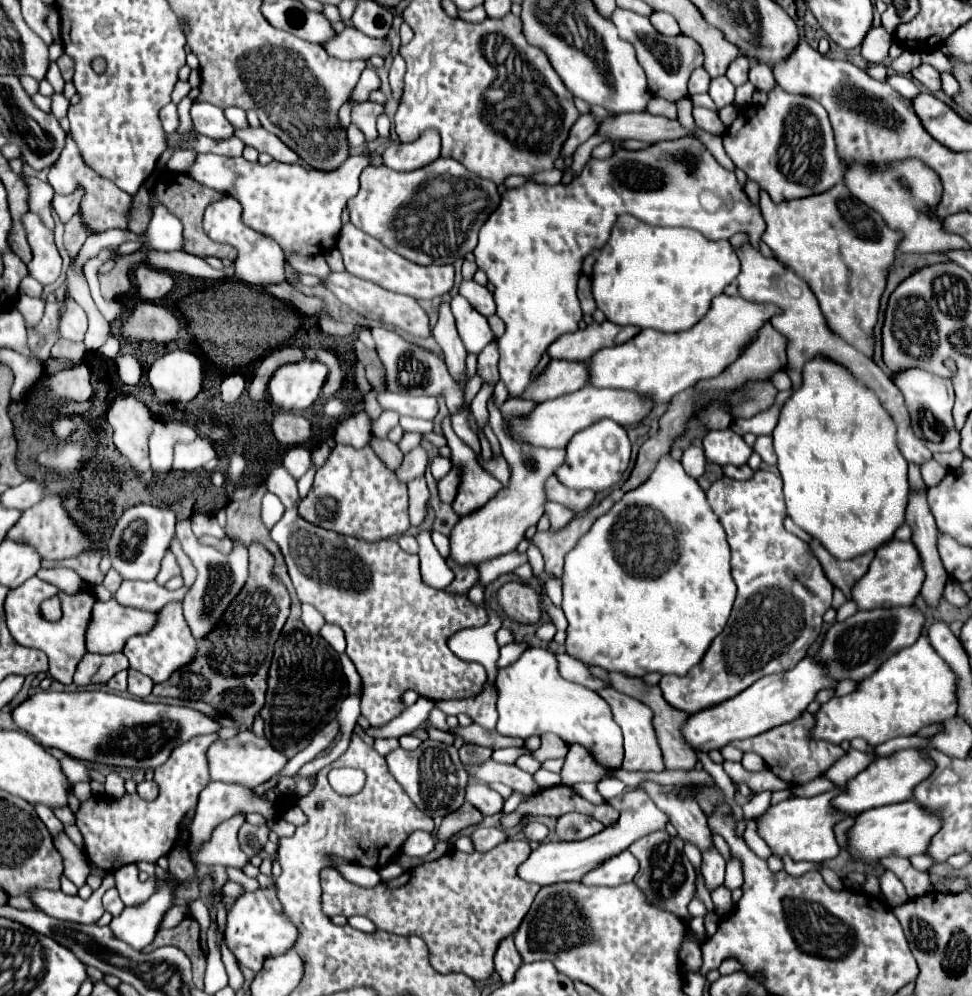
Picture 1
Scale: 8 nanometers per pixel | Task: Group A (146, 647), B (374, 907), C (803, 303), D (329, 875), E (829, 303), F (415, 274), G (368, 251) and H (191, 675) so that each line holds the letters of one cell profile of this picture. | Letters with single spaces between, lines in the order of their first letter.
A
B D
C
E
F G
H

